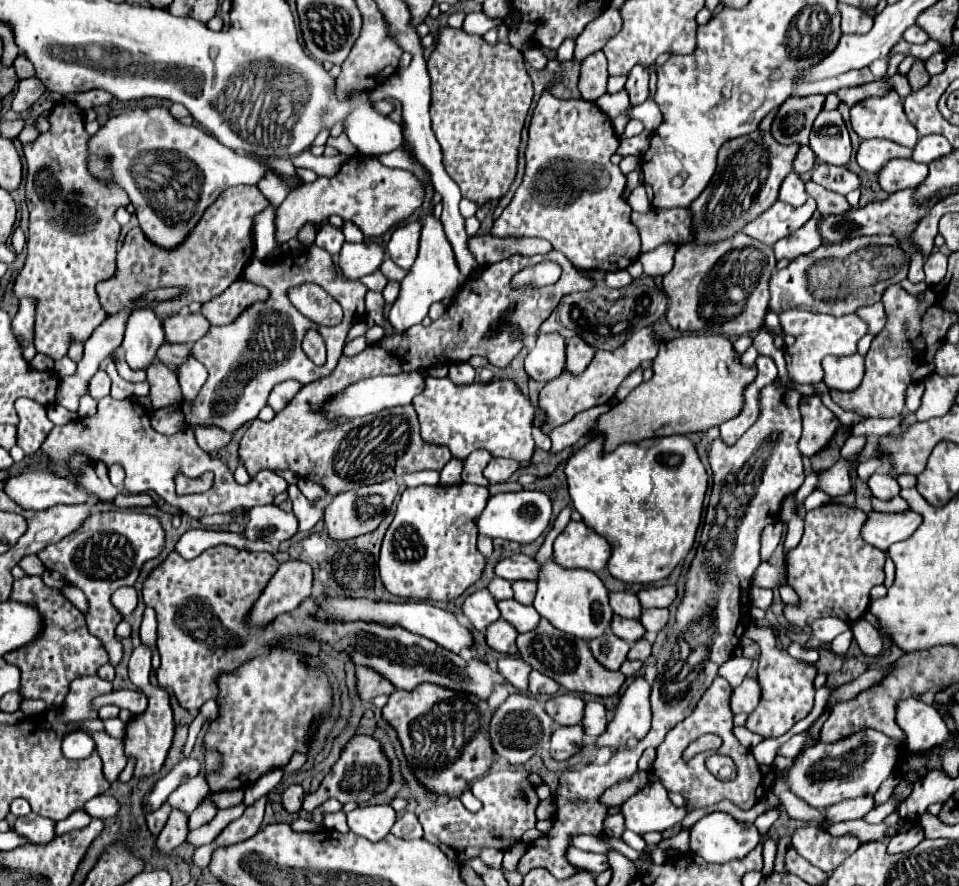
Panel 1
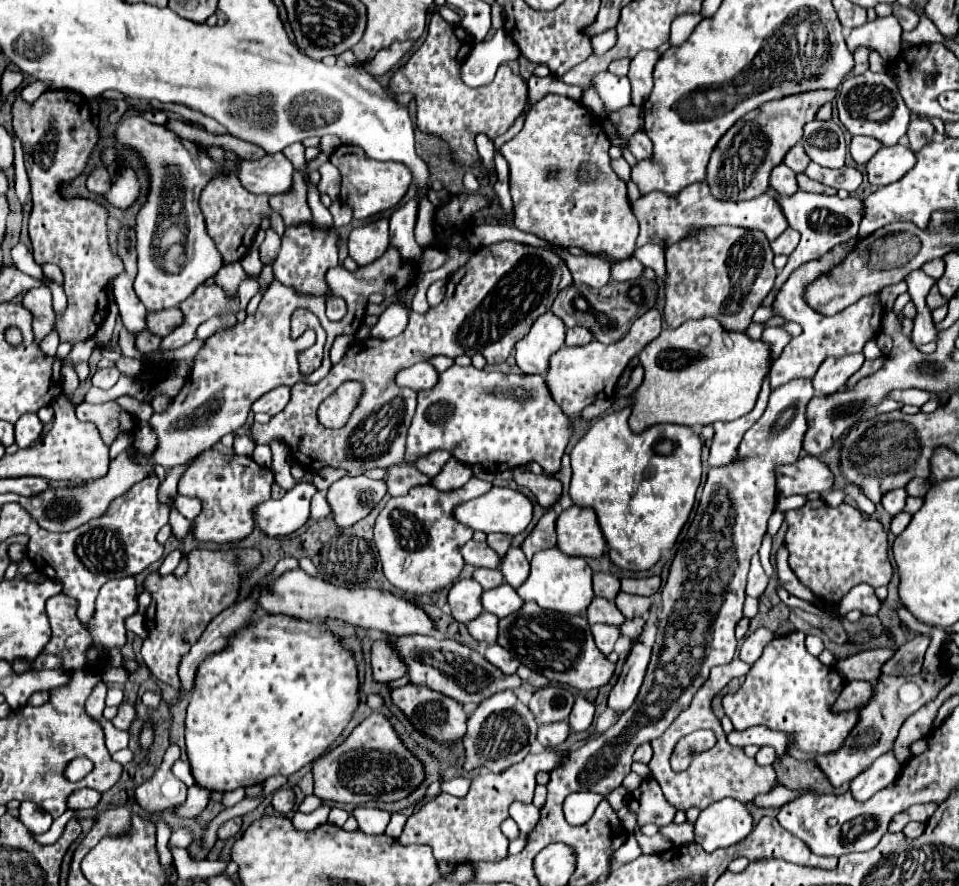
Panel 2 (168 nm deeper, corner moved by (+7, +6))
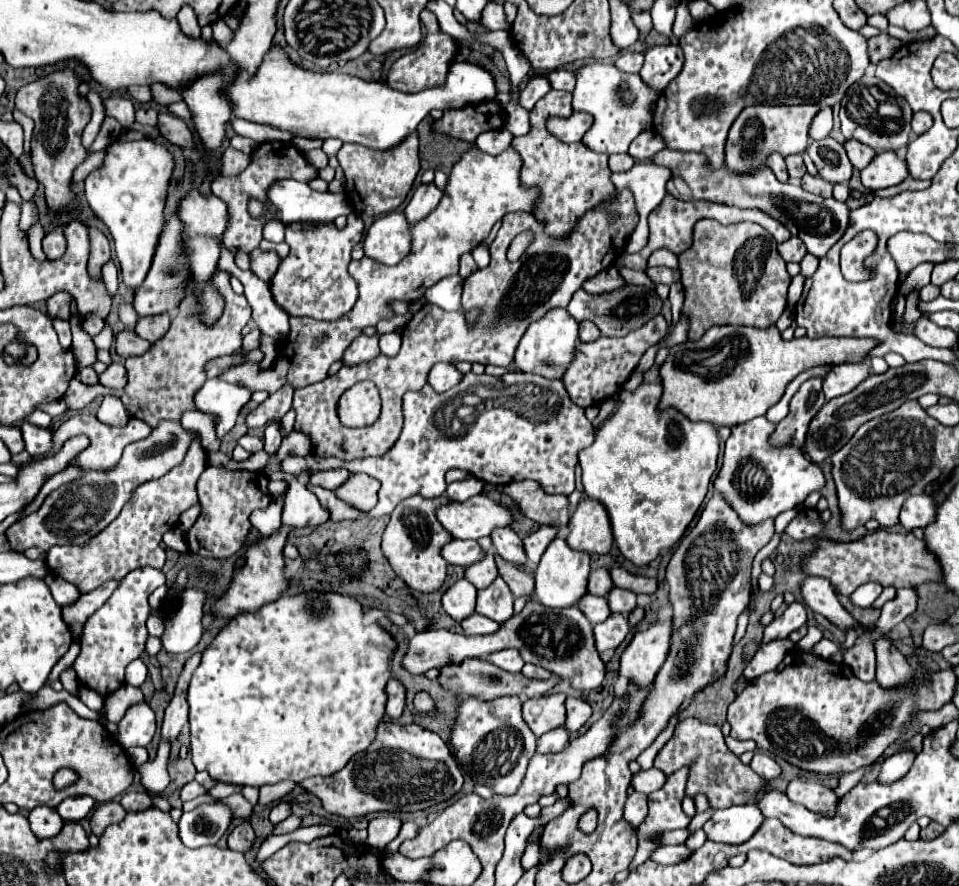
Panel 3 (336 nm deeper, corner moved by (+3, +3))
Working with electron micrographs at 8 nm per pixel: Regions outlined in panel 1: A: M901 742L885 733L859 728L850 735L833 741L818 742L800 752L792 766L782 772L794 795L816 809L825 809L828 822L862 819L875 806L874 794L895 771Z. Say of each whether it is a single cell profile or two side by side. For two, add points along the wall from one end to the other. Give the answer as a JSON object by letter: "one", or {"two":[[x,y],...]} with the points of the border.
{"A":{"two":[[873,794],[871,792],[845,798],[824,808]]}}

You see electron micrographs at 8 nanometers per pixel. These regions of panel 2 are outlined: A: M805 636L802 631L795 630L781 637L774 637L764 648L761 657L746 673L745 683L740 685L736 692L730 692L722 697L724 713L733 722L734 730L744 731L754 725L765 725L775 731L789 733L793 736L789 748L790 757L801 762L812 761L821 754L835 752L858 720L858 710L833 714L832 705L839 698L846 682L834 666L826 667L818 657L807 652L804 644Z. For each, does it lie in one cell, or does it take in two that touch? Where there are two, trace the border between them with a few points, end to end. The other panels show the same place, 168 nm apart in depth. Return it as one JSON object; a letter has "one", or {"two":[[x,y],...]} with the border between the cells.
{"A":"one"}

